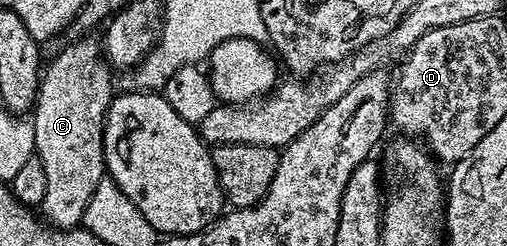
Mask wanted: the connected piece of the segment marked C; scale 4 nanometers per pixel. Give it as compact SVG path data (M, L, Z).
M82 37L68 45L70 47L63 48L50 63L48 60L41 81L37 84L37 102L31 108L31 122L35 133L33 149L36 162L41 162L39 172L45 182L45 194L40 197L39 211L57 229L73 229L84 220L91 193L95 193L101 180L106 178L103 145L105 115L115 98L114 72L103 54L102 44L98 40L96 43L93 37Z

